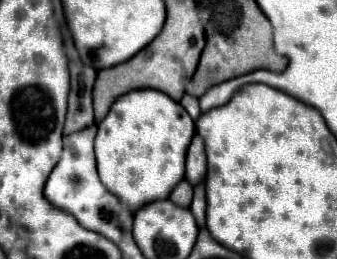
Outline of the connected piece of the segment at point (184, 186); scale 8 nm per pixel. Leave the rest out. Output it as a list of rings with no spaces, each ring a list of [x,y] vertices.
[[[181,181],[169,195],[169,199],[179,205],[179,207],[189,207],[191,205],[191,197],[193,197],[193,187],[187,181]]]

